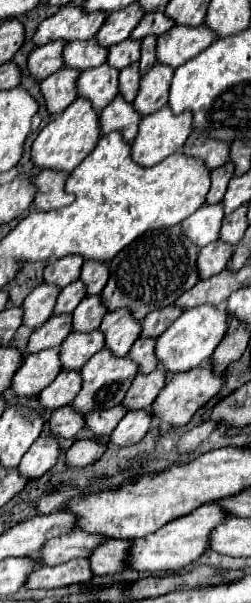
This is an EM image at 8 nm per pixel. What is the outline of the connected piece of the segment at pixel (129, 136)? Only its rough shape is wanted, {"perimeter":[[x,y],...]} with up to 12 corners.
{"perimeter":[[116,98],[100,112],[102,134],[118,130],[132,142],[142,116]]}

